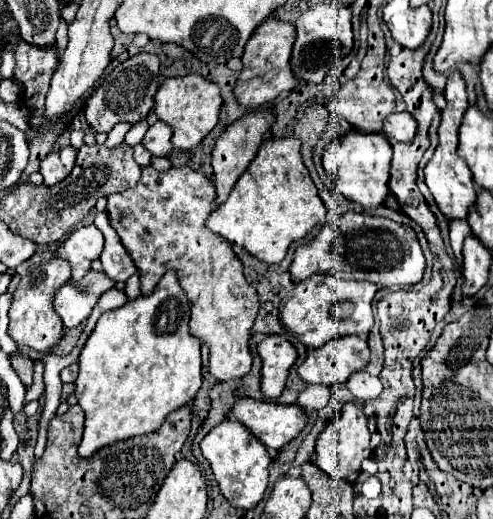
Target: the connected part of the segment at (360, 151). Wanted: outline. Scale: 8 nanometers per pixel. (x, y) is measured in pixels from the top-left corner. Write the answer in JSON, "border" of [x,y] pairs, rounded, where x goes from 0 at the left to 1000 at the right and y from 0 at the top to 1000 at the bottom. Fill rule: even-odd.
{"border":[[[710,254],[702,266],[669,274],[653,301],[653,324],[665,343],[677,347],[686,366],[702,385],[730,393],[738,405],[767,401],[787,382],[787,343],[791,343],[795,281],[779,258],[738,258]]]}

